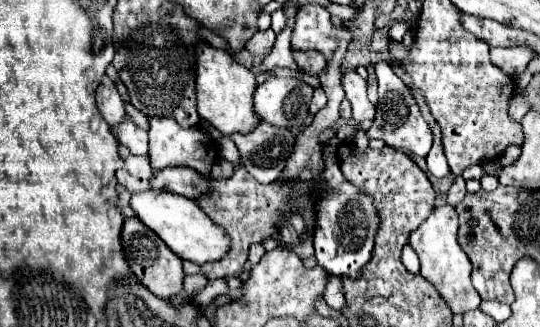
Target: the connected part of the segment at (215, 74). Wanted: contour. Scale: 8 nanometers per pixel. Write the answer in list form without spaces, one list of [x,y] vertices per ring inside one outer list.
[[[198,42],[198,62],[196,62],[196,108],[200,118],[214,124],[222,134],[230,136],[234,132],[250,132],[258,126],[258,116],[252,106],[252,96],[256,90],[256,76],[234,62],[226,50],[212,48],[206,42]]]

